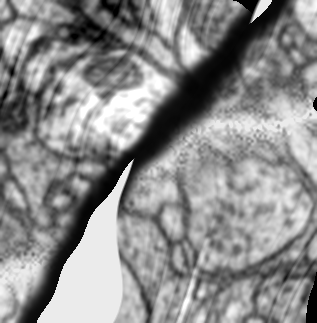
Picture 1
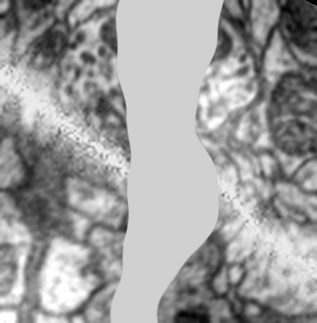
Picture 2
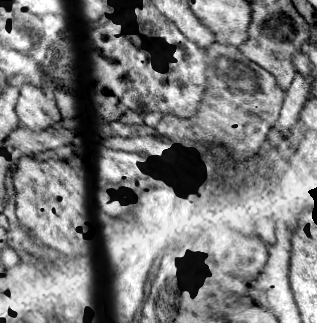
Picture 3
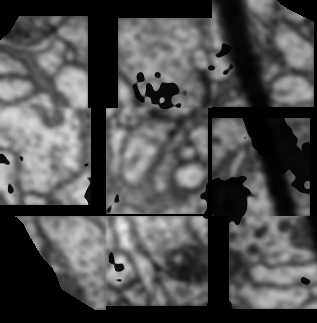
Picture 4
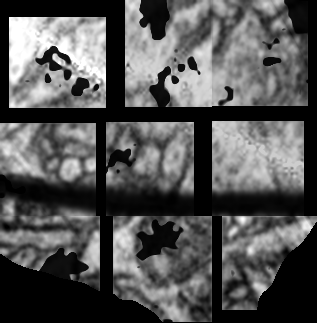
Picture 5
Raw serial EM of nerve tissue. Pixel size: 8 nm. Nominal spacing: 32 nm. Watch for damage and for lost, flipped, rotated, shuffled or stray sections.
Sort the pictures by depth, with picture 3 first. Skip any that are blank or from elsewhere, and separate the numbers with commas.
3, 2, 4, 5, 1

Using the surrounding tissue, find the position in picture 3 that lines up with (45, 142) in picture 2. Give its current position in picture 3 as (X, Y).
(232, 162)

